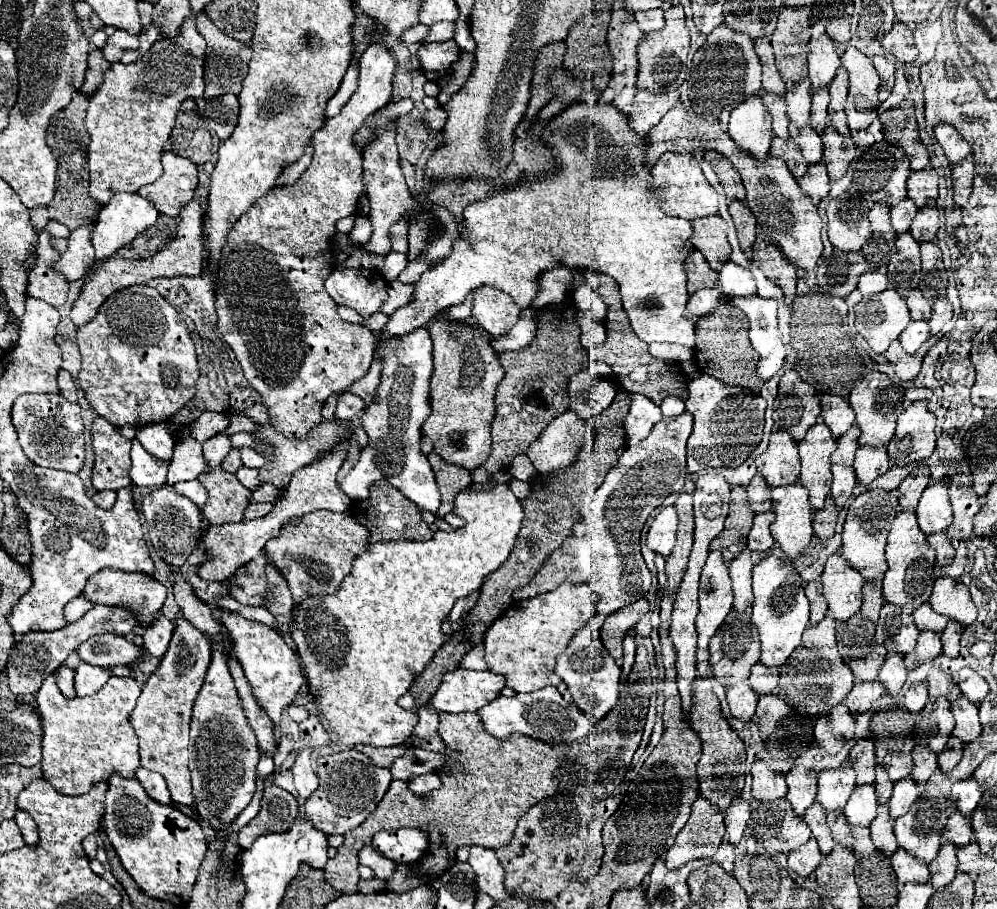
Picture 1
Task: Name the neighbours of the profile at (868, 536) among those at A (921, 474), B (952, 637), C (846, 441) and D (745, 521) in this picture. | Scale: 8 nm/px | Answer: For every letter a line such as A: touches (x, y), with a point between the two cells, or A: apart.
A: touches (897, 499)
B: apart
C: apart
D: apart

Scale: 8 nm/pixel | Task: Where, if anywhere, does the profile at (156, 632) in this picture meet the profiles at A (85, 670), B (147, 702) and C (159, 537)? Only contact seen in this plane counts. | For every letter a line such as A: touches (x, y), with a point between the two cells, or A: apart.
A: apart
B: touches (169, 641)
C: apart

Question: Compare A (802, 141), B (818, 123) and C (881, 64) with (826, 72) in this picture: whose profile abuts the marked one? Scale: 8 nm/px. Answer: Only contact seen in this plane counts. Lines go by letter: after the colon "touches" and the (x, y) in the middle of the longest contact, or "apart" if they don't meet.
A: apart
B: touches (819, 89)
C: apart

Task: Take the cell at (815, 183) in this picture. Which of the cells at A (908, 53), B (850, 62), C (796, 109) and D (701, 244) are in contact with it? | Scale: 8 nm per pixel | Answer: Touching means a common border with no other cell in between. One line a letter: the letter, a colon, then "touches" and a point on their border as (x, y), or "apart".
A: apart
B: apart
C: apart
D: apart

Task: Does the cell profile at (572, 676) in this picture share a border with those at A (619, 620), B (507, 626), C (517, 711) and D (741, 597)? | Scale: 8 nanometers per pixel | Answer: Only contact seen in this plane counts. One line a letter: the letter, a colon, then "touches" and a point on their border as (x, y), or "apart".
A: touches (604, 645)
B: touches (565, 649)
C: touches (583, 711)
D: apart

